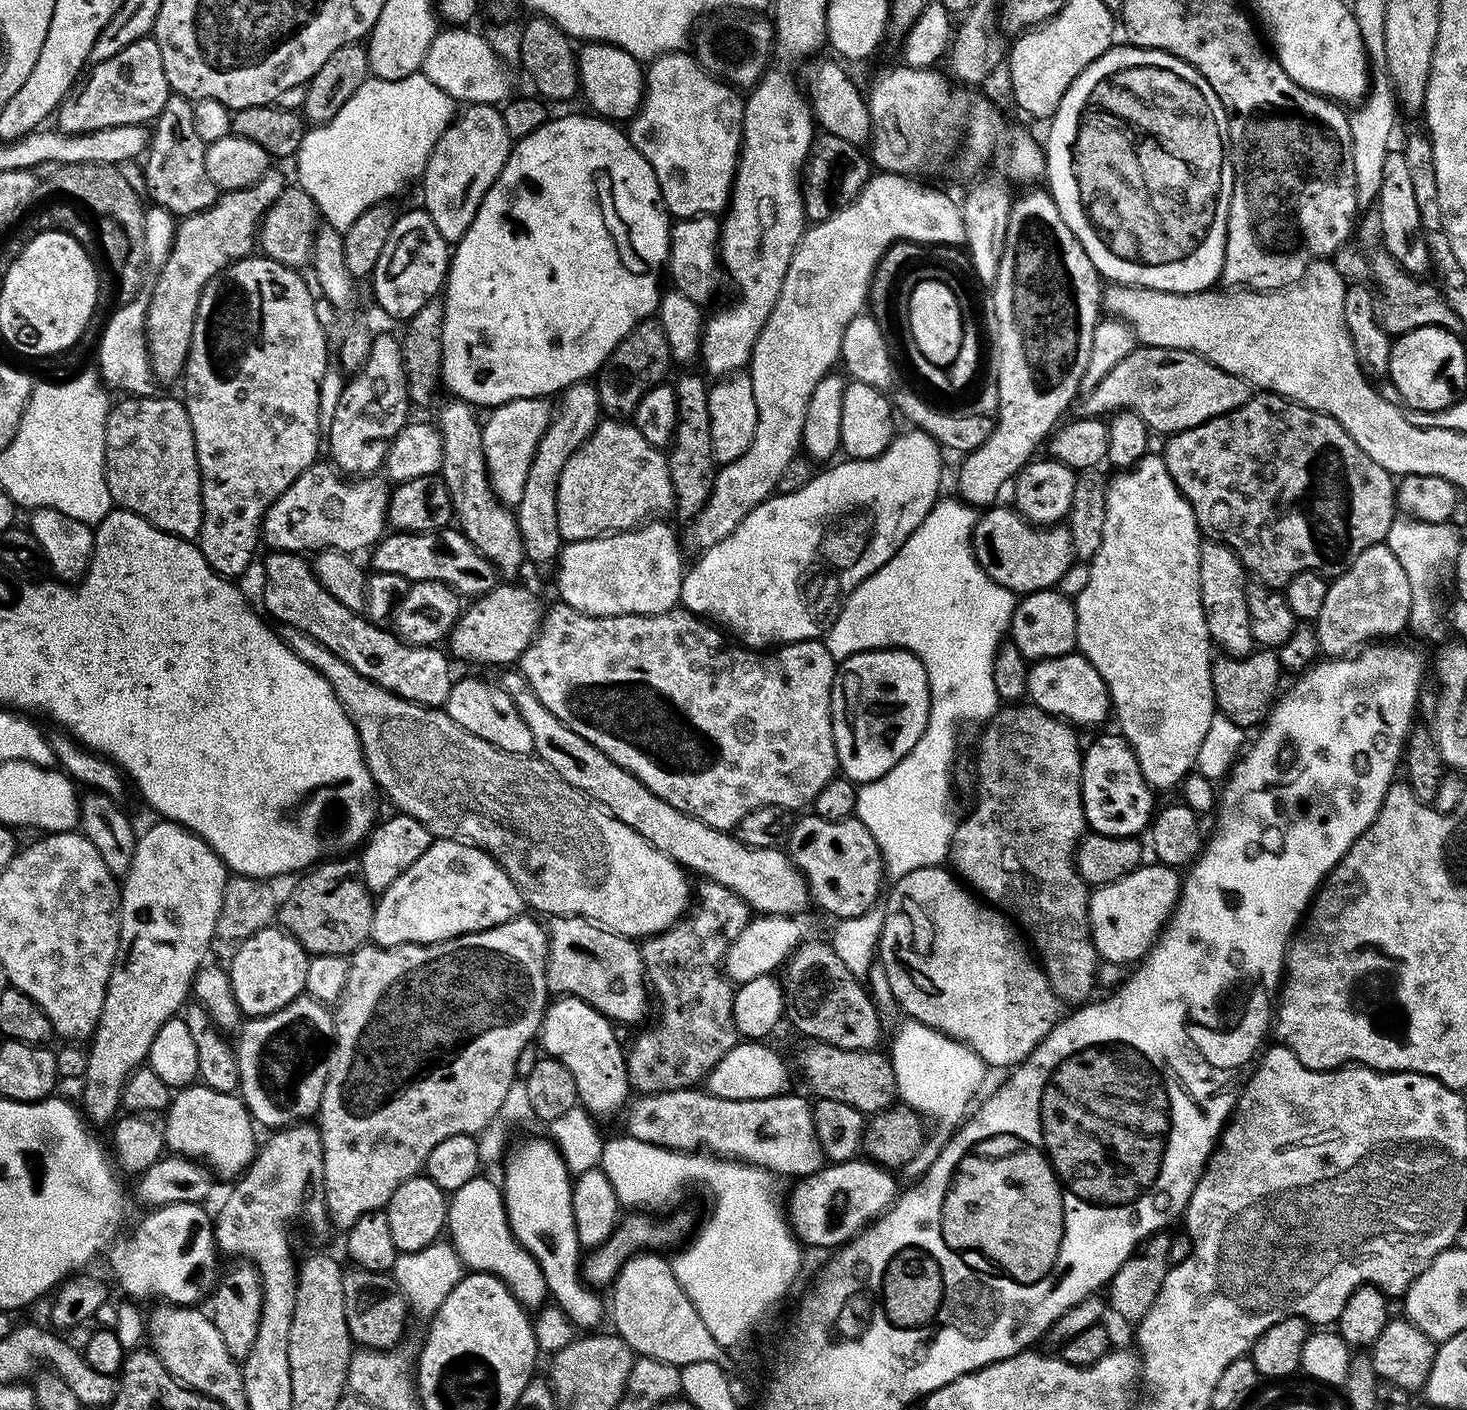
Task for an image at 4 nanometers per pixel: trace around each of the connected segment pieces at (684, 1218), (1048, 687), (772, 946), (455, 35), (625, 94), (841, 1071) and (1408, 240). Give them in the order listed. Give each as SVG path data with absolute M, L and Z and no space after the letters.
M636 1210L631 1214L633 1216L625 1215L623 1219L619 1221L616 1225L616 1229L608 1235L606 1238L606 1242L602 1242L597 1246L597 1248L591 1249L583 1257L582 1260L582 1277L583 1281L588 1286L597 1286L596 1284L606 1284L606 1286L611 1285L613 1281L616 1279L616 1276L623 1268L623 1264L630 1259L632 1256L639 1253L641 1250L664 1250L662 1248L668 1248L671 1244L679 1245L684 1235L687 1237L689 1235L688 1227L692 1224L692 1216L688 1212L676 1212L673 1214L669 1220L659 1220L659 1215L649 1214L644 1210Z
M1079 654L1035 661L1028 670L1027 699L1035 707L1051 716L1059 716L1073 726L1100 724L1110 716L1108 687L1102 682L1098 670L1094 670L1090 661Z
M753 915L745 928L732 939L732 943L728 946L728 953L724 955L722 968L728 979L737 985L742 985L750 982L750 978L775 973L788 957L813 935L812 924L808 919L807 915Z
M464 26L445 27L426 54L424 68L438 78L441 90L457 102L499 105L513 95L509 65L492 48L492 41L487 35L479 36L468 30Z
M588 42L579 49L576 61L580 71L580 90L583 99L588 99L588 104L595 115L613 122L628 122L640 109L640 103L644 101L644 78L645 69L641 61L635 60L629 52L622 50L613 44L598 44Z
M817 1040L805 1045L805 1048L800 1048L796 1052L796 1064L808 1083L807 1091L813 1097L846 1102L846 1106L854 1106L854 1110L865 1114L885 1112L897 1103L896 1071L893 1070L891 1059L885 1053L883 1056L880 1050L842 1050L838 1046L830 1046Z
M1389 151L1388 157L1382 162L1382 186L1374 201L1374 211L1378 214L1383 251L1389 252L1413 276L1423 277L1430 268L1428 247L1420 227L1418 202L1414 199L1412 179L1403 151Z

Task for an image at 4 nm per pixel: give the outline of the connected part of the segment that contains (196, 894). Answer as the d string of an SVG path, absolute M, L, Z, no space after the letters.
M171 820L156 823L160 824L139 833L134 858L120 884L120 941L82 1079L82 1112L93 1125L108 1126L117 1119L126 1082L147 1061L154 1034L185 1007L196 973L212 951L222 890L230 875L201 836Z

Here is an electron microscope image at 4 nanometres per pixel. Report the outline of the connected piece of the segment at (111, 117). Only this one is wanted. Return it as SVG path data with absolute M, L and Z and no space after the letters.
M155 38L134 42L91 70L92 73L87 73L88 81L86 76L75 91L64 97L55 113L54 120L60 123L57 124L59 131L67 132L69 136L106 130L110 126L147 125L155 121L162 106L166 106L170 89L166 70L162 67L162 50Z

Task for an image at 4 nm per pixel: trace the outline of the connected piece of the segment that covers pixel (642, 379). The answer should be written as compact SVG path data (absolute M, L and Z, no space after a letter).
M649 318L634 326L608 355L608 361L595 377L601 413L608 418L635 417L638 402L642 402L644 395L669 379L668 364L672 363L670 342L666 342L666 330L662 330L659 320Z

